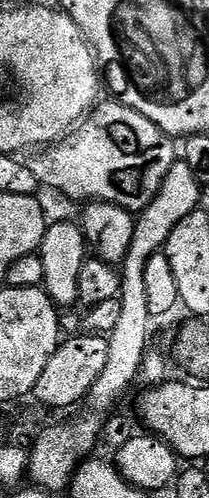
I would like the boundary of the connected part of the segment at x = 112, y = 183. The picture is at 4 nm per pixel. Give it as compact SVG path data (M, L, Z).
M100 102L66 139L61 139L42 153L36 154L39 156L30 160L29 166L42 186L57 189L71 199L112 203L124 207L126 211L138 213L146 209L153 197L157 197L161 181L165 181L165 173L169 173L169 169L177 162L177 143L172 136L153 125L149 117L129 109L124 103L110 102Z

